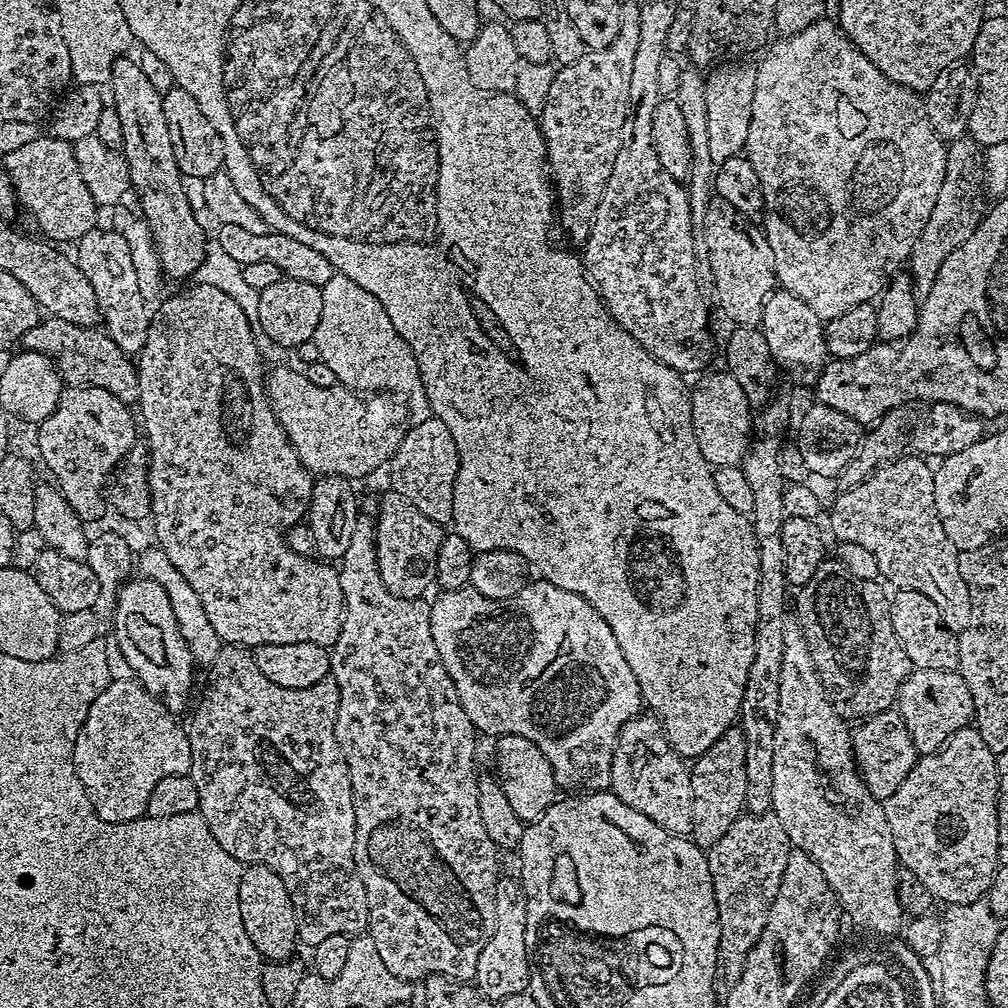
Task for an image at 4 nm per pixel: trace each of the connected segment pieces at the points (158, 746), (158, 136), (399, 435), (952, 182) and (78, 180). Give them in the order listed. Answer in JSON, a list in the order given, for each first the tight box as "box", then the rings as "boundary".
[{"box":[74,678,192,824],"boundary":[[[135,678],[128,680],[109,679],[106,690],[94,698],[90,710],[86,714],[86,722],[82,722],[82,730],[78,730],[74,742],[74,766],[98,818],[106,822],[121,824],[136,820],[148,811],[150,793],[154,786],[162,782],[162,778],[186,776],[192,770],[192,755],[188,733],[183,723],[179,724],[177,713],[166,707],[163,700],[150,694]]]},{"box":[111,54,210,280],"boundary":[[[120,54],[113,62],[111,107],[115,108],[120,123],[120,134],[122,137],[122,155],[130,170],[131,191],[136,192],[140,199],[139,211],[143,219],[147,221],[152,230],[152,240],[156,245],[156,252],[160,256],[160,265],[165,277],[180,280],[183,276],[195,277],[200,267],[206,261],[206,253],[210,248],[210,240],[204,237],[204,228],[184,193],[185,177],[180,174],[180,167],[174,154],[174,142],[170,138],[170,126],[166,122],[166,110],[164,109],[164,93],[154,90],[154,85],[142,74],[142,66],[139,59]]]},{"box":[266,368,410,482],"boundary":[[[276,368],[273,372],[271,369],[266,376],[266,387],[268,400],[276,411],[278,422],[286,430],[298,458],[317,477],[346,476],[356,482],[359,481],[359,476],[368,476],[371,472],[378,471],[383,464],[385,467],[391,461],[410,427],[408,405],[399,396],[372,394],[365,398],[361,393],[343,386],[314,386],[314,382],[310,382],[303,371],[295,372],[292,368]]]},{"box":[910,138,986,294],"boundary":[[[971,138],[953,140],[947,145],[946,178],[942,178],[942,190],[930,218],[926,221],[926,230],[918,238],[910,257],[910,275],[917,293],[927,294],[934,286],[934,278],[942,264],[954,250],[974,234],[986,212],[986,181],[984,178],[984,152],[981,145]]]},{"box":[2,134,98,242],"boundary":[[[41,134],[34,142],[13,152],[3,153],[2,166],[12,177],[16,189],[16,199],[28,207],[30,215],[36,219],[43,235],[49,241],[72,240],[79,242],[87,231],[97,227],[98,205],[86,190],[82,174],[78,170],[76,154],[71,143],[59,140],[51,134]]]}]

